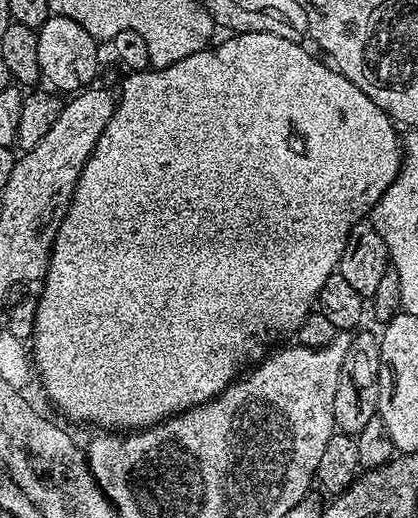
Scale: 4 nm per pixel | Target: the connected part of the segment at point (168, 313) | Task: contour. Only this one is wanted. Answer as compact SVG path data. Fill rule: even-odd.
M230 36L226 46L215 45L209 52L188 56L184 62L172 64L164 70L140 70L142 82L122 82L120 90L120 108L115 109L114 118L108 120L96 148L90 153L90 159L78 177L74 194L70 197L70 205L66 207L58 223L58 231L54 237L54 249L50 251L50 267L46 270L46 277L41 283L42 295L36 298L36 320L32 337L32 366L35 371L42 370L42 390L46 398L58 410L66 410L66 414L74 422L87 422L90 426L98 426L102 432L133 432L144 430L155 422L162 422L165 418L176 414L183 414L187 408L199 406L215 398L219 390L235 381L236 376L243 373L242 366L253 368L259 361L267 357L268 352L275 349L281 338L297 335L298 325L302 323L307 313L316 306L316 296L322 287L322 279L337 271L338 256L344 252L344 244L349 230L354 223L363 221L369 215L378 198L384 196L387 182L394 179L402 167L402 147L394 142L394 119L387 118L383 110L378 109L375 102L360 92L360 88L351 86L341 77L337 69L322 70L318 62L310 54L306 54L305 45L292 44L288 39L271 36Z

